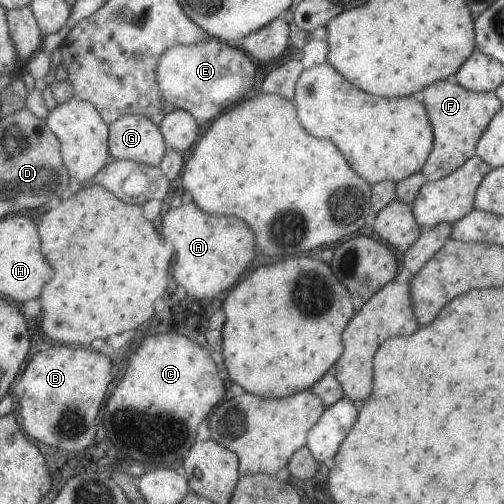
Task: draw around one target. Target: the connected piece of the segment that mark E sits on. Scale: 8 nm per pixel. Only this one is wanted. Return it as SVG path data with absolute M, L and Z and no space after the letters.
M211 37L205 43L198 45L178 44L170 48L164 53L159 63L158 79L163 96L167 101L175 105L177 109L188 110L200 123L204 123L207 120L221 117L223 110L239 105L239 102L245 98L245 94L251 92L255 84L255 76L257 76L255 63L253 58L249 58L249 54L245 54L244 50L237 50L237 45Z

